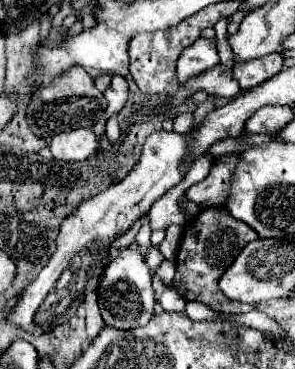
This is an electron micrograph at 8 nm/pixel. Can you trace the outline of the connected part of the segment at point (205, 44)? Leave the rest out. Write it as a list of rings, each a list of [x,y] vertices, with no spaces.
[[[199,37],[177,59],[177,77],[179,77],[179,83],[187,81],[187,77],[203,73],[203,69],[211,69],[217,63],[219,63],[217,45],[211,39]]]

